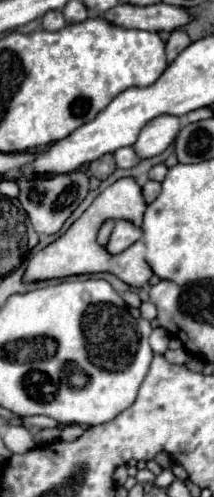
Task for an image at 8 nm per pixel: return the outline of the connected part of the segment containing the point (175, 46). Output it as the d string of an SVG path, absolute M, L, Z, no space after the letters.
M183 30L171 32L171 38L167 40L167 60L173 62L173 60L177 58L177 54L179 54L183 48L187 48L189 44L191 44L191 40L189 40L187 32L183 32Z

